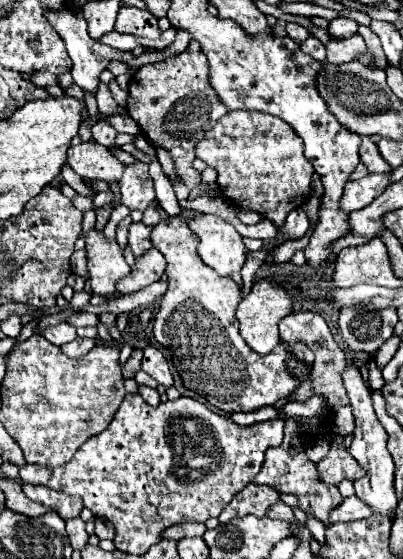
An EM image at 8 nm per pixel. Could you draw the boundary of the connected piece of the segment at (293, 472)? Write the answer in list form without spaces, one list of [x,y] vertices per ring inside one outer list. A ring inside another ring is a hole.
[[[288,418],[286,420],[286,428],[284,428],[286,436],[284,436],[284,444],[278,446],[278,448],[270,448],[266,452],[266,460],[262,464],[262,470],[258,472],[256,478],[252,478],[252,484],[268,484],[272,488],[276,488],[278,492],[284,492],[284,494],[294,494],[298,498],[298,508],[306,514],[310,514],[312,518],[320,520],[326,528],[330,526],[330,520],[328,520],[328,512],[332,512],[332,508],[336,508],[336,504],[340,504],[340,500],[344,500],[338,492],[338,488],[334,486],[328,486],[324,484],[320,478],[318,478],[318,470],[316,470],[316,464],[310,462],[306,458],[304,452],[296,454],[296,456],[290,456],[290,440],[294,434],[304,434],[306,428],[300,428],[296,424],[296,418]]]

